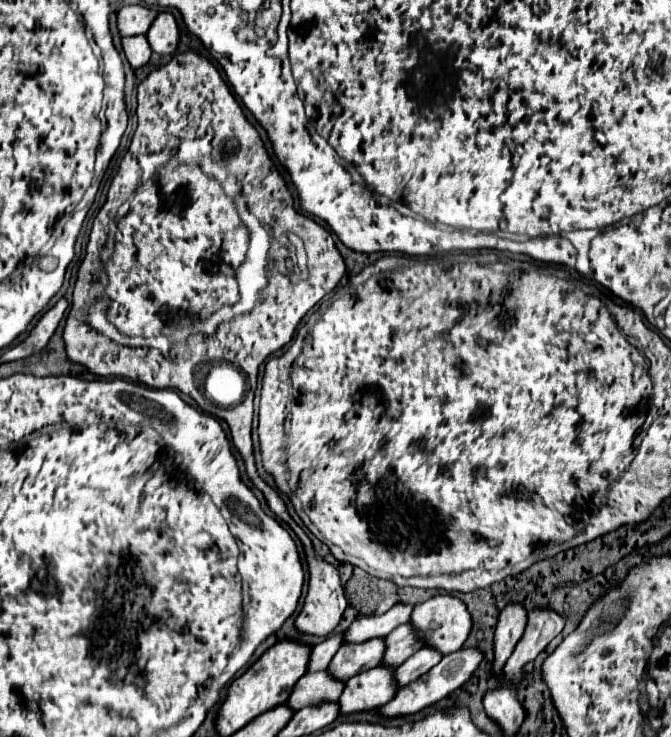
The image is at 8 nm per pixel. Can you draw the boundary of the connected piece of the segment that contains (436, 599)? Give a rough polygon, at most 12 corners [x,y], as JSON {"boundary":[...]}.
{"boundary":[[434,595],[414,605],[410,623],[444,655],[466,643],[466,603]]}

